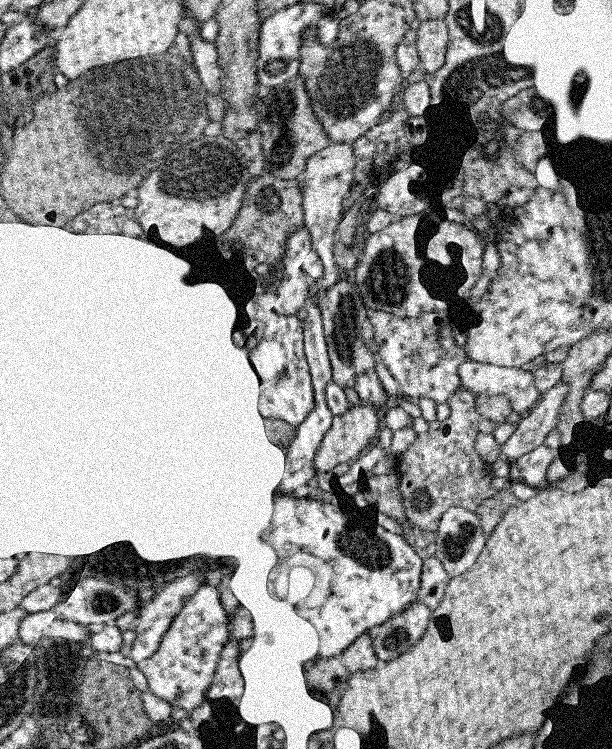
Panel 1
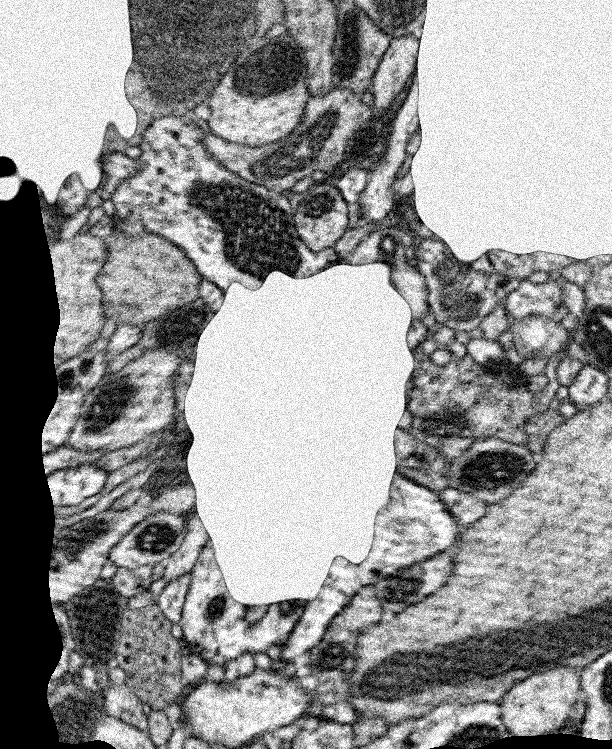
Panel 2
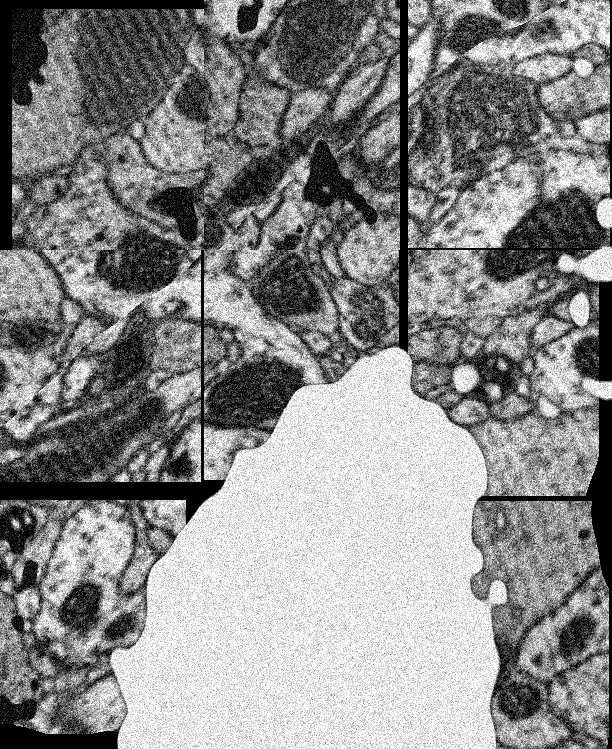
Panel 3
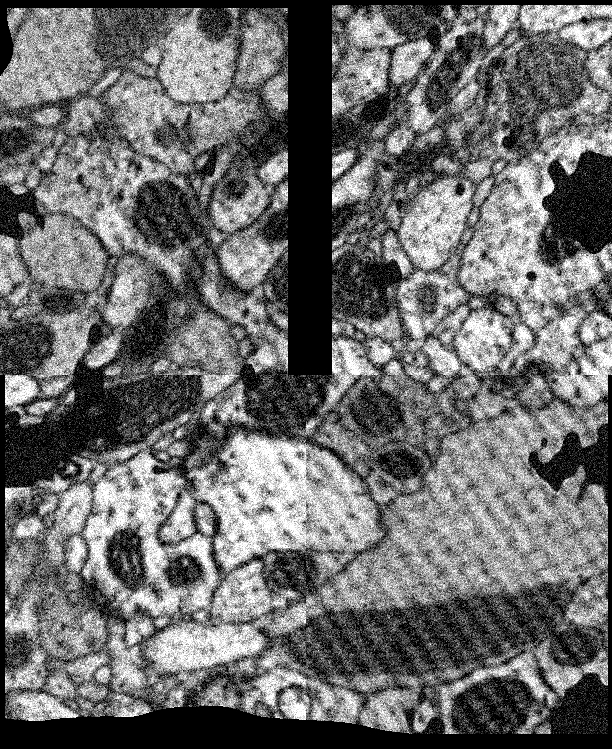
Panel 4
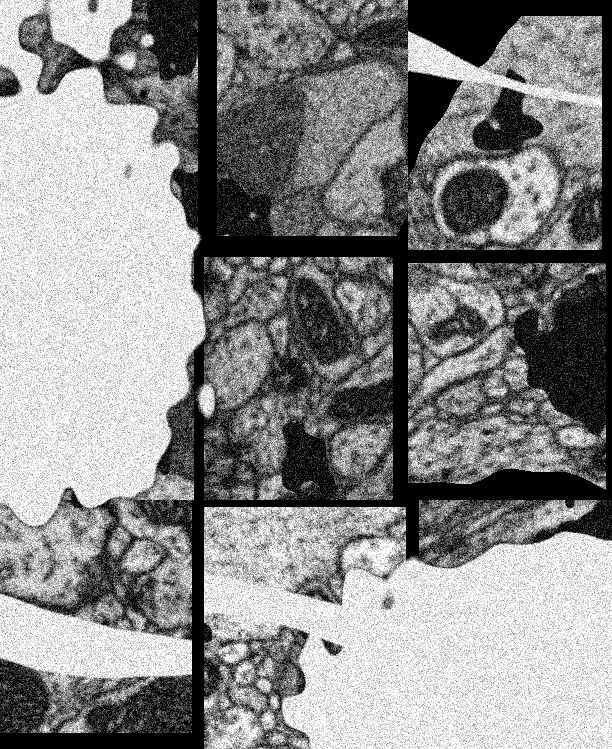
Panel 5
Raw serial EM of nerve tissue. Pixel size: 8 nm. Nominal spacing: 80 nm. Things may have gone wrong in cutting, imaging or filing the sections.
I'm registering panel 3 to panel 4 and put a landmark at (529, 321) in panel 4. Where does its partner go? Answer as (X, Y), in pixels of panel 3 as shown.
(480, 331)

